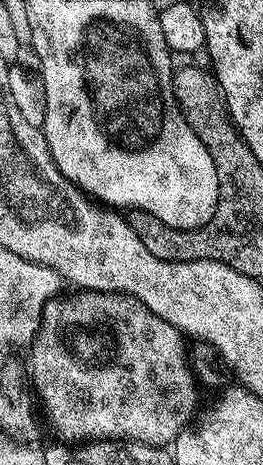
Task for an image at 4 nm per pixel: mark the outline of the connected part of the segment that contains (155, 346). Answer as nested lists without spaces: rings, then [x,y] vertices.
[[[87,290],[78,299],[60,300],[58,299],[48,305],[43,317],[43,327],[31,348],[31,353],[33,352],[33,384],[37,387],[42,402],[45,403],[45,412],[49,415],[54,430],[61,435],[58,437],[67,442],[127,440],[135,444],[172,445],[173,439],[184,428],[188,428],[190,420],[193,419],[199,408],[199,405],[197,405],[199,386],[189,366],[187,340],[183,333],[175,326],[163,322],[150,308],[136,300],[135,297],[119,292],[90,292]]]

